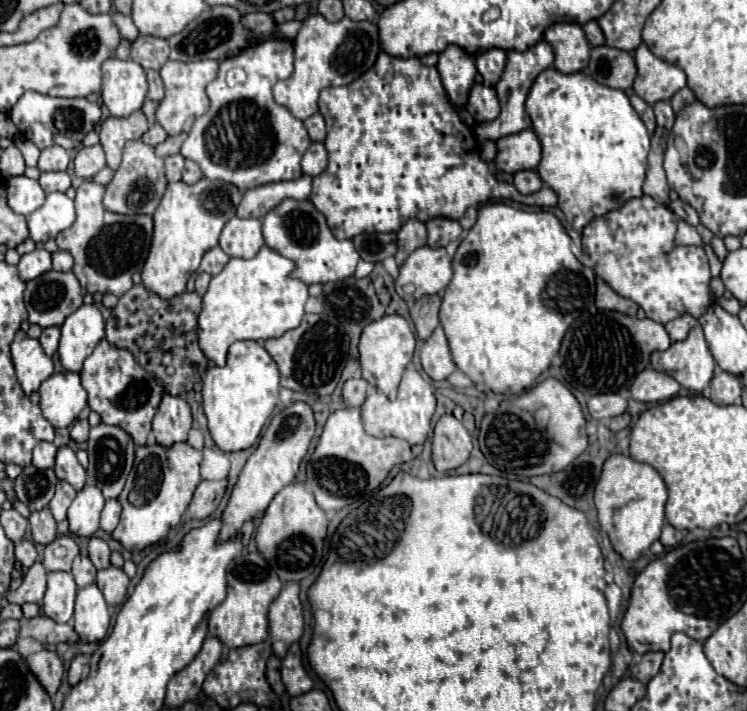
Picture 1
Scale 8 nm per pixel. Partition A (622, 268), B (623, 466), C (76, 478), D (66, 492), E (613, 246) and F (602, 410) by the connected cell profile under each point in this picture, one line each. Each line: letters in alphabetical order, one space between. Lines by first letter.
A E
B
C
D
F

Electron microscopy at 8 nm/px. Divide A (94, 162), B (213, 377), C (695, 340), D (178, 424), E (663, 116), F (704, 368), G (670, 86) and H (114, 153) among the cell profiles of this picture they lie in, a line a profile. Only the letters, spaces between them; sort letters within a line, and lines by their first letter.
A
B
C F
D
E
G
H

